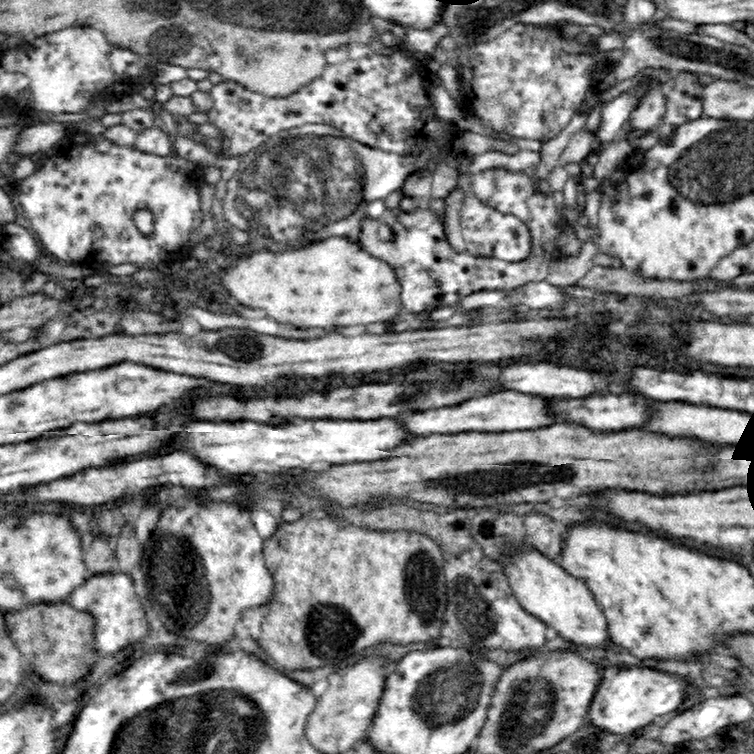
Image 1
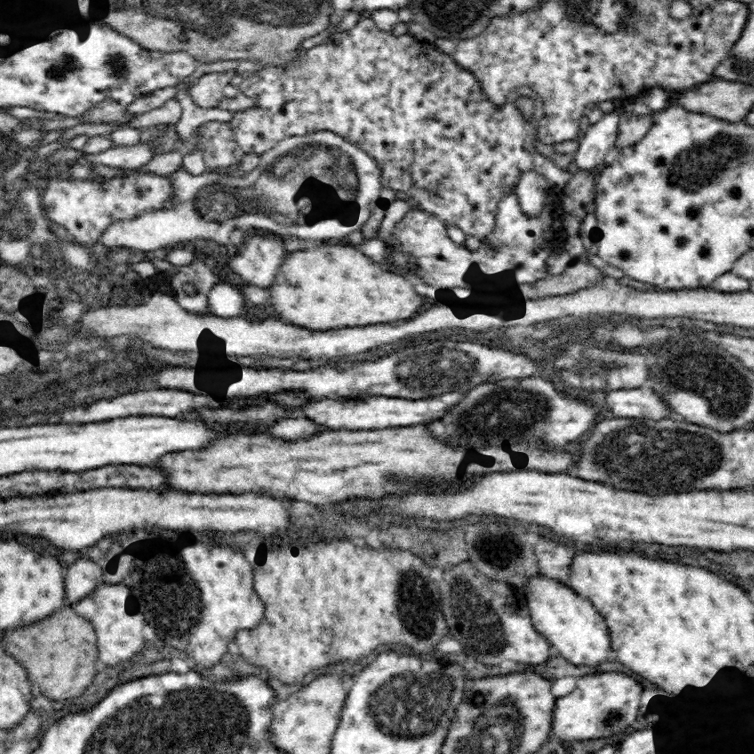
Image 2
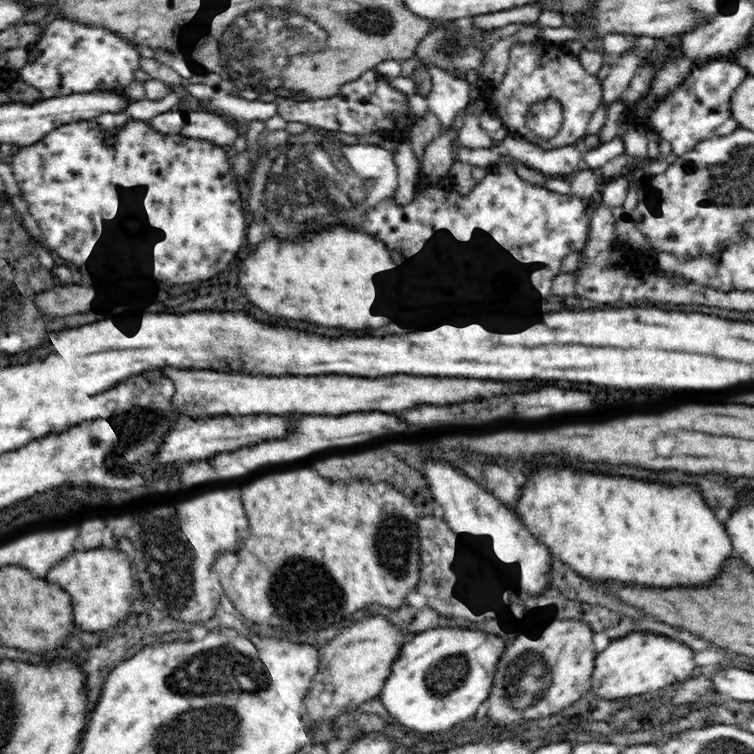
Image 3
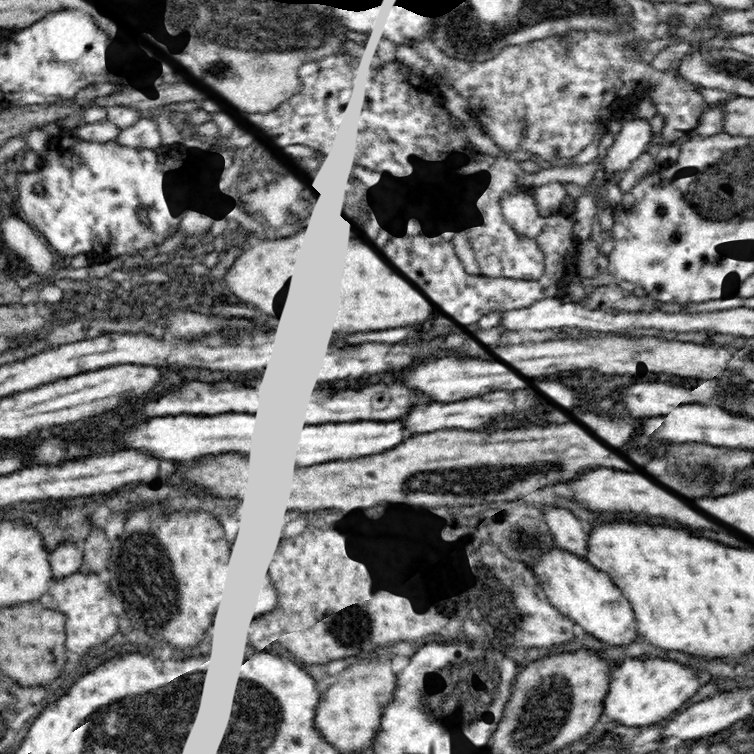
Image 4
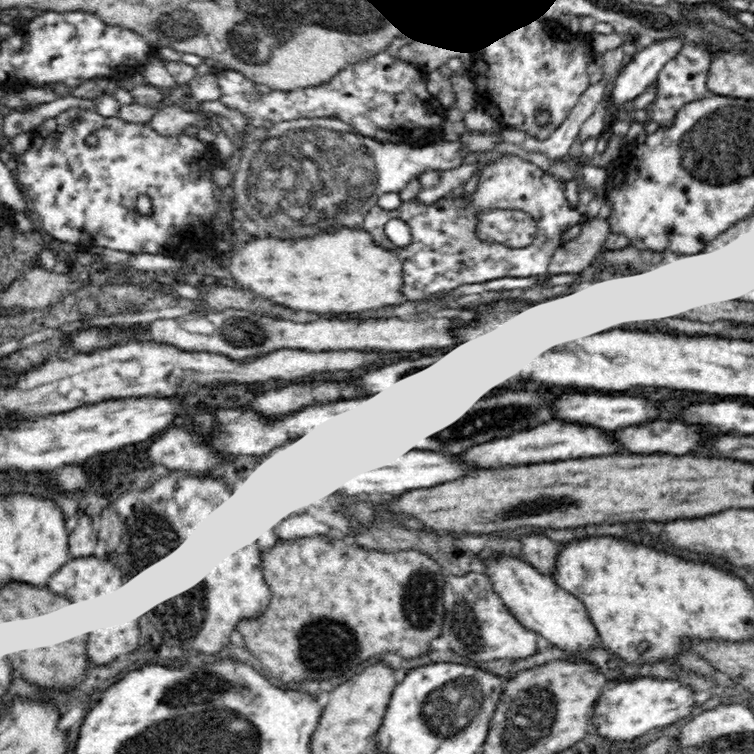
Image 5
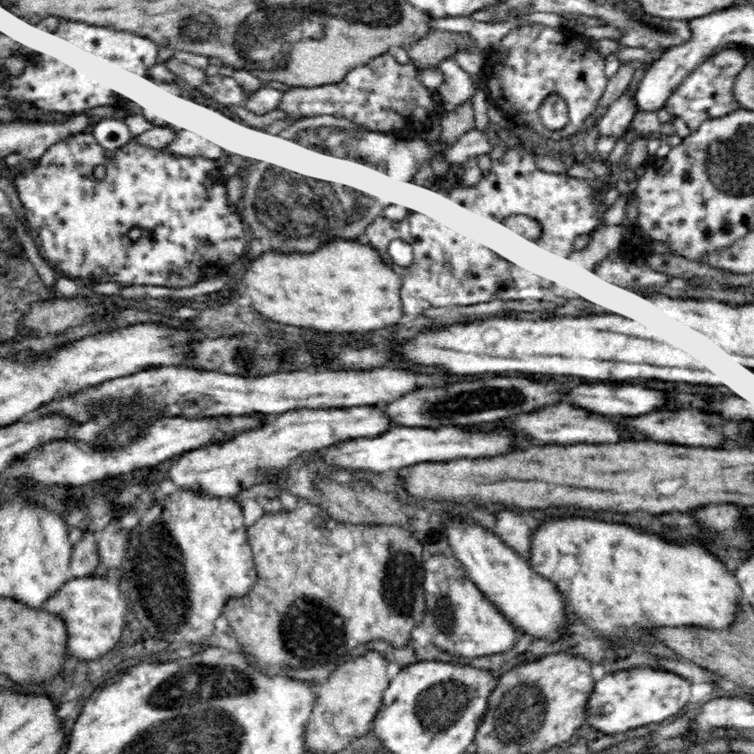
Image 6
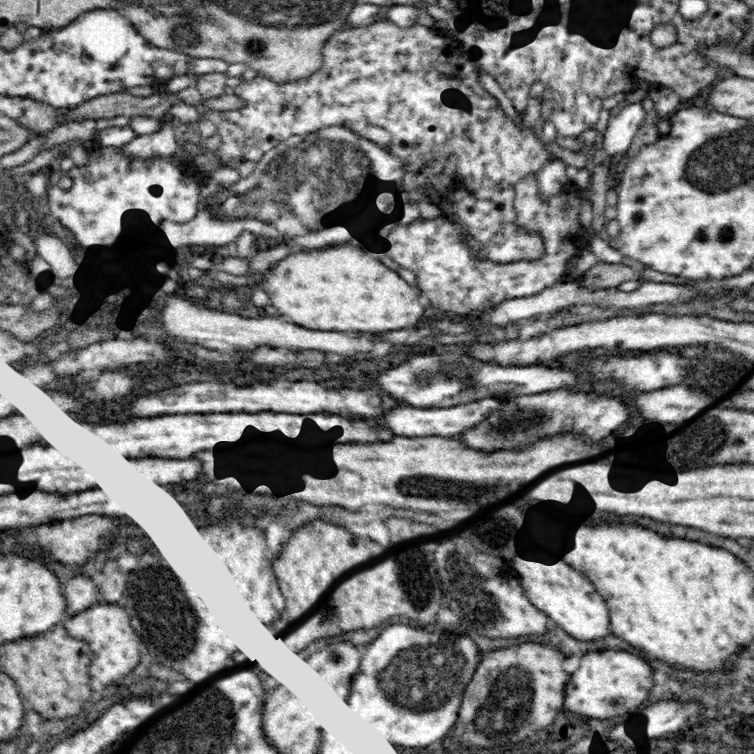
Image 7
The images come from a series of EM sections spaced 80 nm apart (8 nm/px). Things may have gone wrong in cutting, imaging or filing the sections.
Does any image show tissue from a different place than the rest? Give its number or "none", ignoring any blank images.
none

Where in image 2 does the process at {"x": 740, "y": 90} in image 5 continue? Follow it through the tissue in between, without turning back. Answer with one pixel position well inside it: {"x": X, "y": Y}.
{"x": 731, "y": 101}

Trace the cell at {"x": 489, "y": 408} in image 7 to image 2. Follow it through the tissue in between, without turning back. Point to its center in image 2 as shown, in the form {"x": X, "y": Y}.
{"x": 378, "y": 413}

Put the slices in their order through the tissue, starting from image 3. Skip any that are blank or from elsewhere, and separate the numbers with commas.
3, 6, 5, 1, 4, 7, 2

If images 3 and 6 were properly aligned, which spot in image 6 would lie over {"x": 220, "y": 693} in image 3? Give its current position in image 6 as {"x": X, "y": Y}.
{"x": 211, "y": 706}

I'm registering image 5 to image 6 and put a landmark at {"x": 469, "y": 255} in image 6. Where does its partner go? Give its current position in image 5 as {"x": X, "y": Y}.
{"x": 471, "y": 238}

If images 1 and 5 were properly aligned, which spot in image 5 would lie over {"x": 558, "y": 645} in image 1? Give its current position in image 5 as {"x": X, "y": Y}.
{"x": 554, "y": 660}

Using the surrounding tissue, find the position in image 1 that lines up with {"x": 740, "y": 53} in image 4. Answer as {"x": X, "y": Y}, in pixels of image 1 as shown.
{"x": 711, "y": 37}

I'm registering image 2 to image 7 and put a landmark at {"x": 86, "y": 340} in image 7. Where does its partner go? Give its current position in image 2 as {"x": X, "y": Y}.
{"x": 76, "y": 342}

